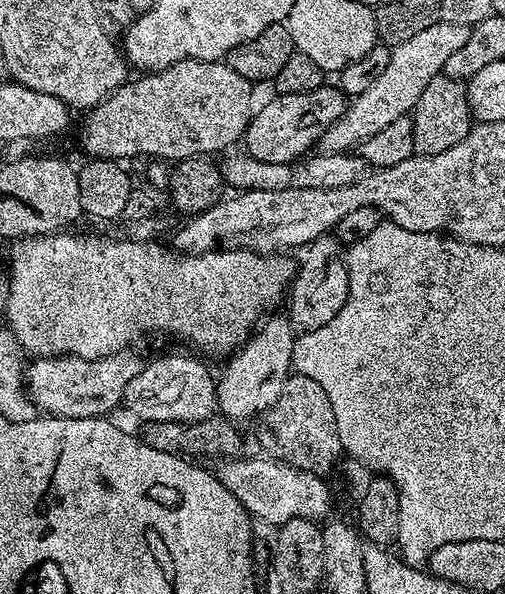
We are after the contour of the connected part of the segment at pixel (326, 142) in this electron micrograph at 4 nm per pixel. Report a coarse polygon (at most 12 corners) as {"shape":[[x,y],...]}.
{"shape":[[435,19],[391,49],[385,72],[323,130],[354,150],[408,116],[468,26]]}

